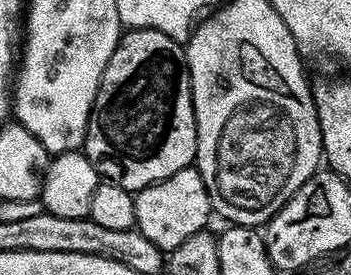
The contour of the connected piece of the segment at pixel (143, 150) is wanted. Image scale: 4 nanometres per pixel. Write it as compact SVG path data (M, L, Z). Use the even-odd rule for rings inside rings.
M155 29L123 32L116 51L112 51L112 59L108 59L108 67L104 67L98 94L92 103L84 152L99 178L116 183L133 194L195 164L198 132L190 90L190 68L186 65L185 48L179 42Z

